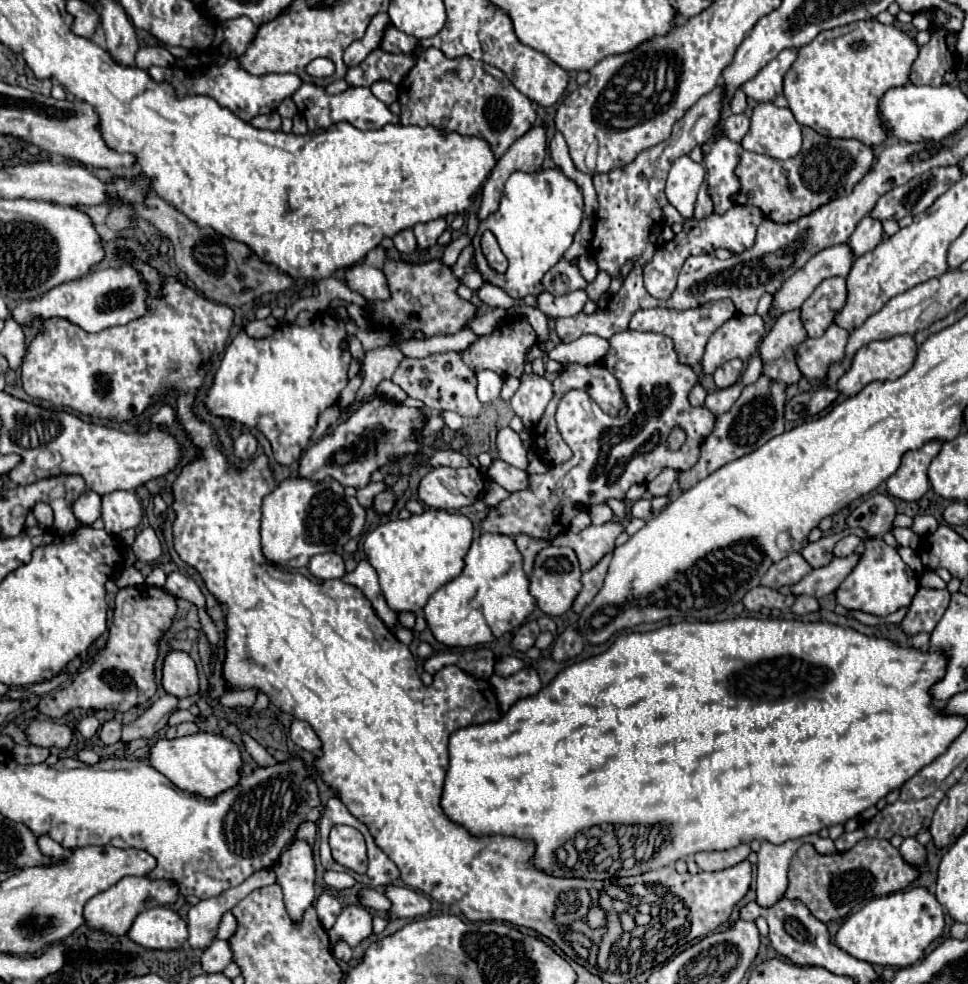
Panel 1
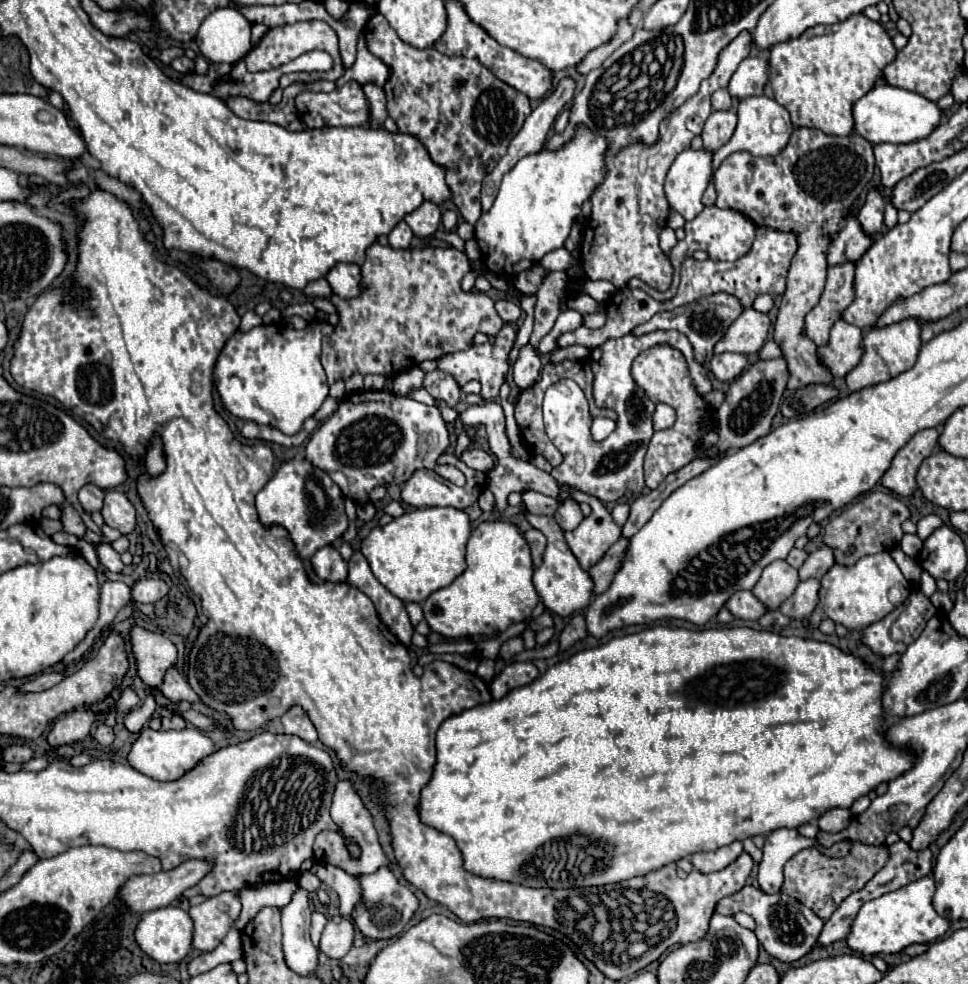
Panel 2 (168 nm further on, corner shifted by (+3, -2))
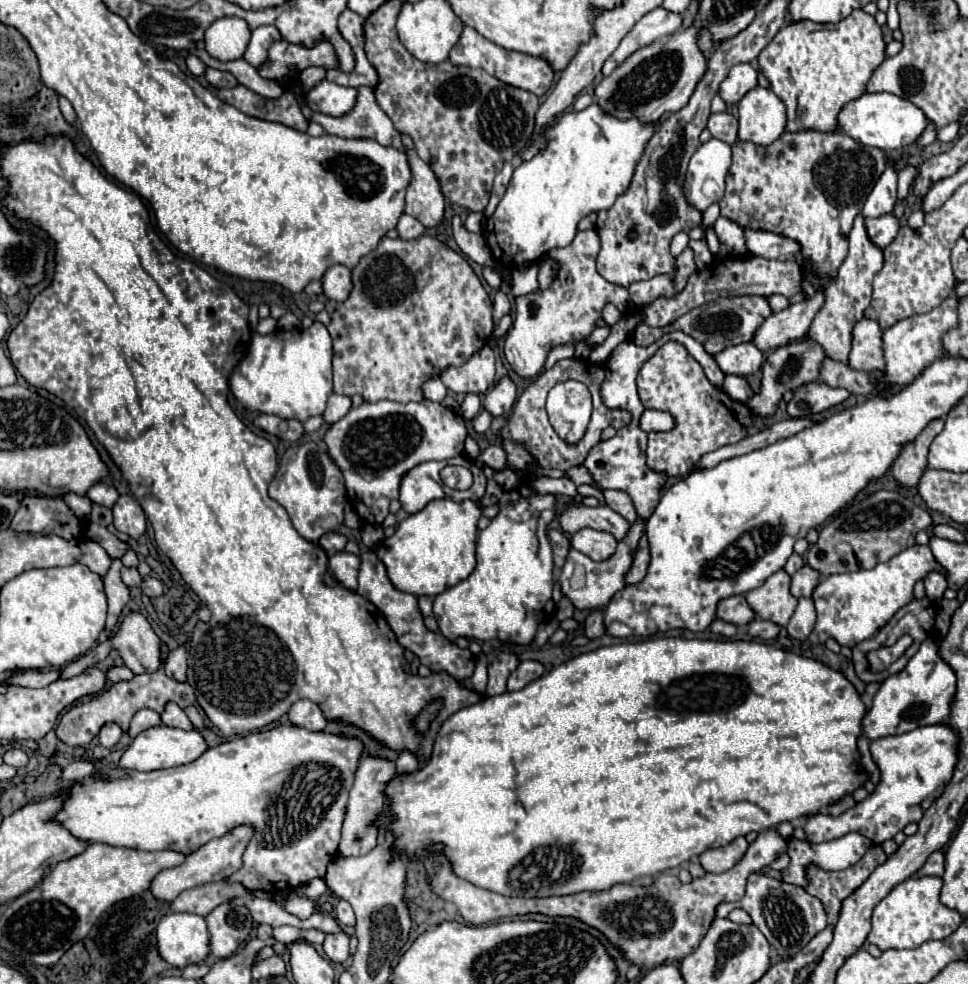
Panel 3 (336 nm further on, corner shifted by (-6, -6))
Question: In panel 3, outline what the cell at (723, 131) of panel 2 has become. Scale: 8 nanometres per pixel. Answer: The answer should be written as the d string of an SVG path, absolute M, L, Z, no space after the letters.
M730 113L710 115L708 131L712 133L714 139L722 139L724 143L734 145L736 143L736 133L738 133L738 119Z

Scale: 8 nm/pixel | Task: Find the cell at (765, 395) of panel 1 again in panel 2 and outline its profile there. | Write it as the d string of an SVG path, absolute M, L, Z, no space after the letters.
M783 357L767 359L767 361L755 361L747 371L743 371L729 387L723 405L717 409L717 429L719 429L719 441L705 451L705 455L715 457L721 451L727 449L741 449L749 443L757 441L761 435L769 433L771 421L779 409L783 391L787 387L789 369L787 361Z

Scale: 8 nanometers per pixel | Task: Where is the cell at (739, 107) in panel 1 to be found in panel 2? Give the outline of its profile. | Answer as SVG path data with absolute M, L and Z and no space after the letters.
M717 89L711 95L711 109L713 111L725 111L731 107L731 95L725 89Z

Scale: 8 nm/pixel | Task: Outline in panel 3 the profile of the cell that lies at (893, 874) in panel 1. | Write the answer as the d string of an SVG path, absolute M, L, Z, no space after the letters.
M880 845L870 847L866 855L852 867L844 871L824 871L820 867L806 867L806 893L814 895L822 901L828 915L838 915L842 909L842 899L852 895L872 873L874 867L886 863L888 855L882 851Z

